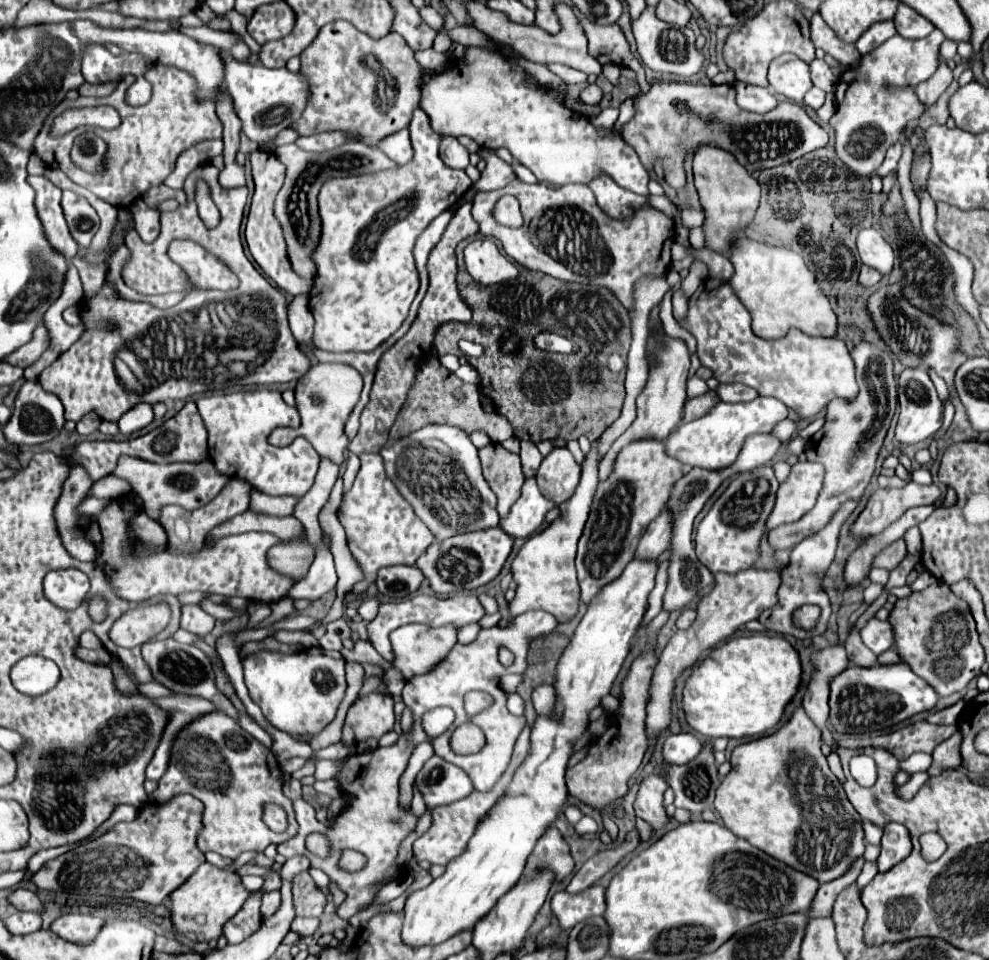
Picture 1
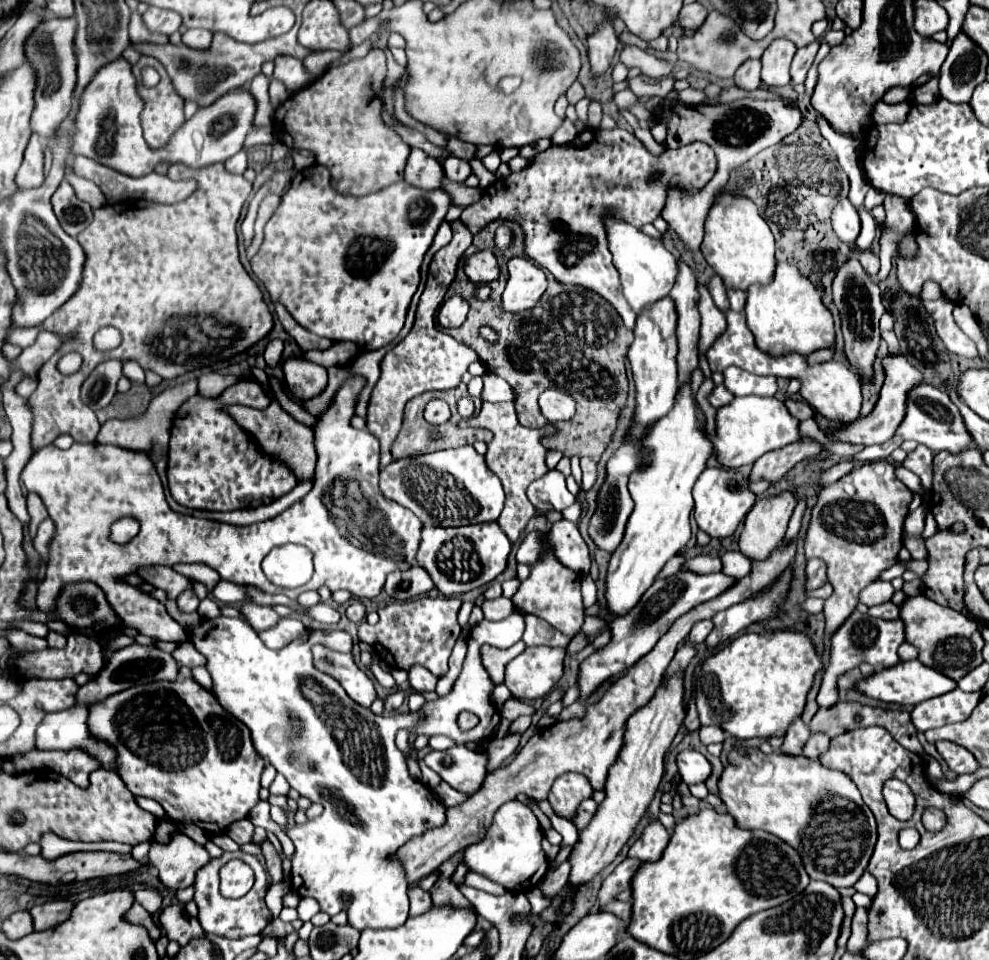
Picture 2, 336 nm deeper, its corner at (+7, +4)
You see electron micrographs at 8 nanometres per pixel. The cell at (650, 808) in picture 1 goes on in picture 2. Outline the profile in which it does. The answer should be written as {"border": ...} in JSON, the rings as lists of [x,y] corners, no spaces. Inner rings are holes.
{"border":[[[654,821],[644,829],[642,837],[630,847],[628,857],[638,859],[640,863],[658,861],[666,845],[668,845],[668,831],[660,821]]]}

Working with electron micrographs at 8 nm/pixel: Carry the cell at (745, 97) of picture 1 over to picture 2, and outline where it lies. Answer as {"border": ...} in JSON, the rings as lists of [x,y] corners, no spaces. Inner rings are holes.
{"border":[[[750,59],[746,63],[742,63],[734,75],[736,87],[746,89],[746,91],[756,91],[762,85],[760,79],[760,61],[758,59]]]}

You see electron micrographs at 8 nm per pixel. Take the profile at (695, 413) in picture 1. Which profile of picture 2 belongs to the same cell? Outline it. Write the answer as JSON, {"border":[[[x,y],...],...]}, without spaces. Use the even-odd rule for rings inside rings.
{"border":[[[724,385],[714,387],[714,391],[712,391],[712,393],[710,393],[710,397],[708,397],[708,401],[710,401],[716,409],[720,409],[720,407],[728,405],[732,399],[734,399],[734,395],[732,395]]]}

